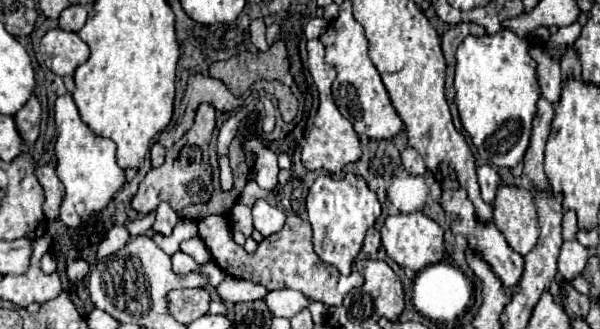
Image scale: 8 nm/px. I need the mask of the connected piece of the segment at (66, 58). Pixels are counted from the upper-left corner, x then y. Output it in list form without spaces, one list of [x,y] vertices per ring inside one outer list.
[[[48,30],[40,42],[40,54],[48,70],[58,76],[74,74],[74,70],[84,64],[90,56],[88,44],[78,38],[74,32],[66,30]]]

